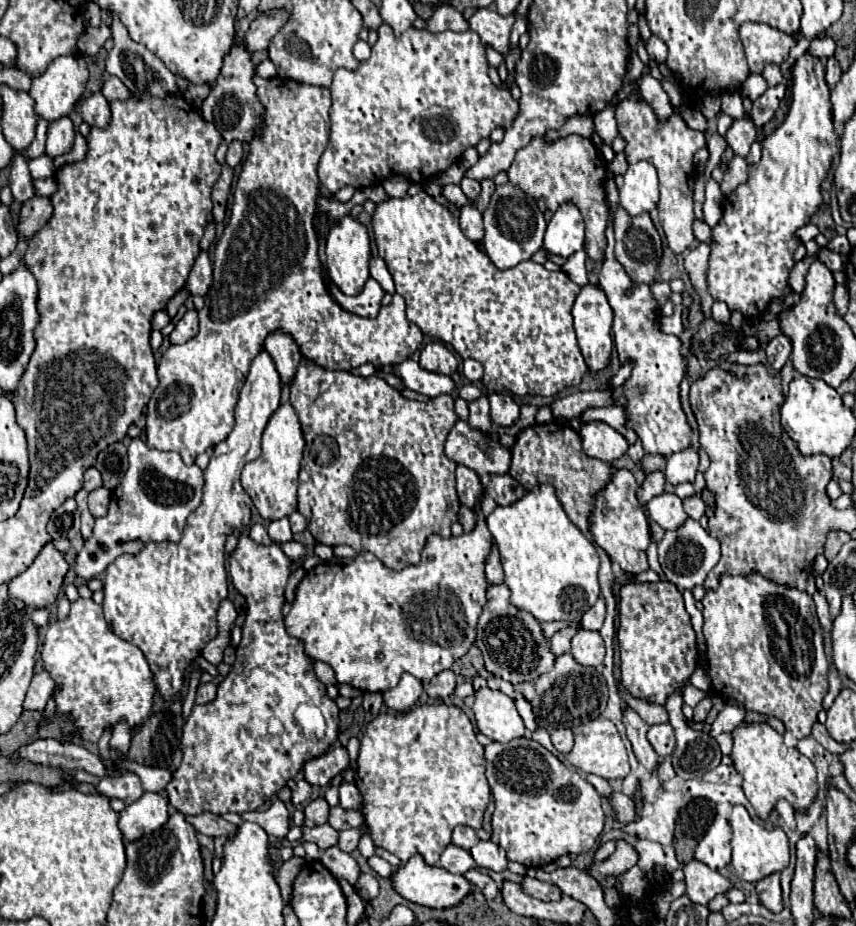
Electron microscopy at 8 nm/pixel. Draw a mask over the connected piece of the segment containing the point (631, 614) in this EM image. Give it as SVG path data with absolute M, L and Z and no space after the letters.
M660 580L656 584L624 584L620 588L616 634L618 634L618 644L620 644L622 684L632 696L664 706L670 694L682 690L688 684L688 678L696 668L696 654L698 654L696 634L692 630L690 616L684 608L682 592L674 584L666 580Z

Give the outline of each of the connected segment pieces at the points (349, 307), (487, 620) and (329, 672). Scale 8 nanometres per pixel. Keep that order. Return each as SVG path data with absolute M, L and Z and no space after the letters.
M368 278L364 290L358 296L346 296L336 286L330 286L330 294L346 312L352 312L362 318L374 318L380 312L380 300L386 292L374 278Z
M506 584L488 586L488 602L480 614L476 628L476 646L484 656L486 670L510 684L538 680L538 676L546 674L554 668L556 656L550 652L550 642L544 638L542 626L530 612L522 612L510 604L510 588Z
M322 661L314 662L314 671L316 672L317 678L324 683L326 686L333 685L333 669L330 665Z

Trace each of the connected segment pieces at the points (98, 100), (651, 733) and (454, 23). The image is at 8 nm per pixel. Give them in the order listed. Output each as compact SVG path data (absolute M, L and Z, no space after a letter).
M98 92L98 94L92 94L90 98L86 98L80 104L80 114L82 114L82 118L84 118L86 124L98 126L98 128L106 128L108 122L110 122L110 104Z
M654 724L648 730L648 740L652 744L652 748L656 750L658 756L666 756L672 754L674 750L674 728L670 724Z
M442 6L438 10L434 10L432 18L426 22L426 30L428 32L444 32L444 30L454 30L454 32L462 32L468 28L468 22L464 20L464 16L454 10L452 6Z

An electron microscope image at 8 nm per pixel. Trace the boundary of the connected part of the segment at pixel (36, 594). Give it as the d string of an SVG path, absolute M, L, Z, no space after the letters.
M48 542L28 570L10 582L10 598L18 598L32 608L50 606L58 598L66 572L68 562L64 554L58 552L52 542Z

